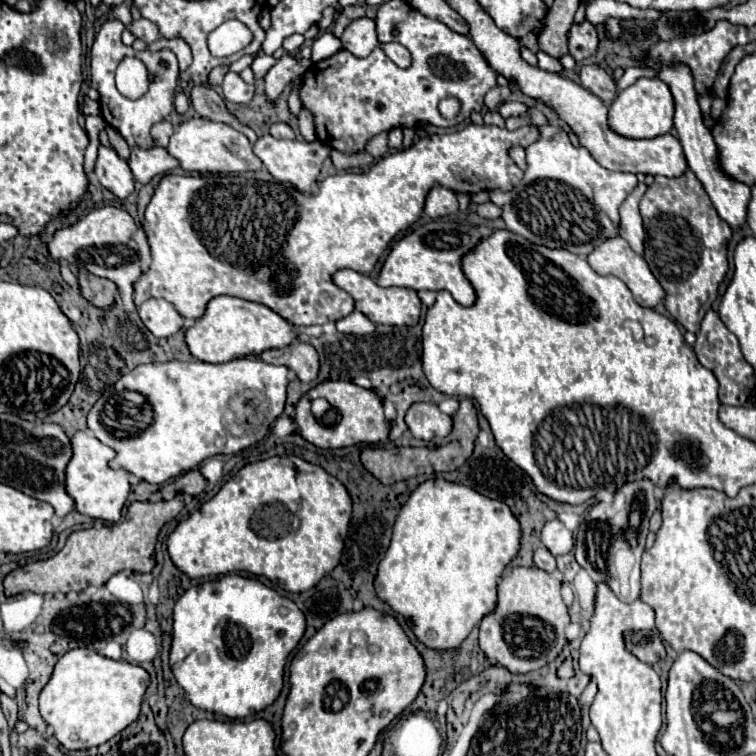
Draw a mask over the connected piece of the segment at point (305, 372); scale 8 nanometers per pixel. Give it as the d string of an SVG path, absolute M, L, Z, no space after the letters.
M294 340L290 346L280 348L280 350L266 350L260 354L260 358L270 364L288 366L290 370L294 370L298 374L298 378L302 382L316 380L318 370L320 370L316 348L312 344L298 342L298 340Z

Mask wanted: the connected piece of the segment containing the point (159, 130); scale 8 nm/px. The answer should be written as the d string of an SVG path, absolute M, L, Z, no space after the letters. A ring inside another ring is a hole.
M160 122L160 124L156 124L154 128L152 128L152 136L154 136L154 140L160 144L160 146L168 146L168 140L170 140L170 136L174 134L174 126L170 124L170 122Z

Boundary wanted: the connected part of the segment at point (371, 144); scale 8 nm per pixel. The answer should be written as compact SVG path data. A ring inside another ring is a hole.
M388 132L372 136L372 140L368 140L368 144L364 146L364 150L368 154L372 154L374 158L382 158L388 152Z

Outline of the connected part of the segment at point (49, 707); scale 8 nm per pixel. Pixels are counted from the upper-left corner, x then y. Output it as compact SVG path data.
M74 648L56 662L48 684L42 688L40 714L66 750L88 750L108 742L138 718L148 684L150 676L140 666L110 660L90 648Z

